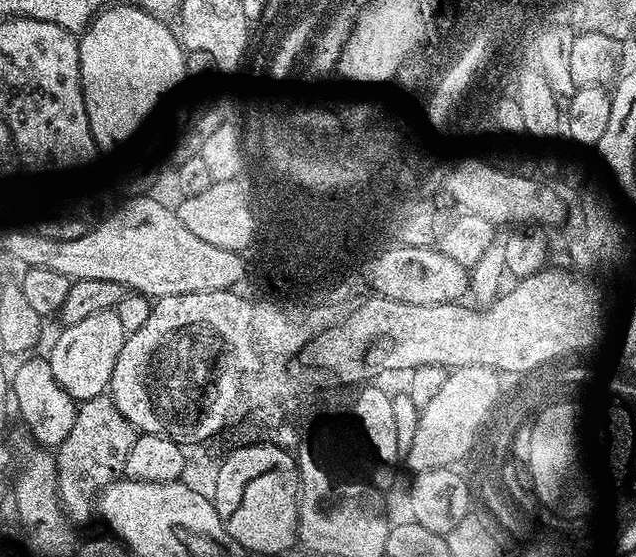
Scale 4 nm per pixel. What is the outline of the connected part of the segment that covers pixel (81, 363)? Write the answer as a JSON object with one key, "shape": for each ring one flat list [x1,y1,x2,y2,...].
{"shape":[[114,309,97,311,81,323,60,328,59,338,49,352,53,373,60,385,71,395,76,403,91,401,108,392,113,369,117,367,117,357,127,338,125,327,121,327,121,318]]}

